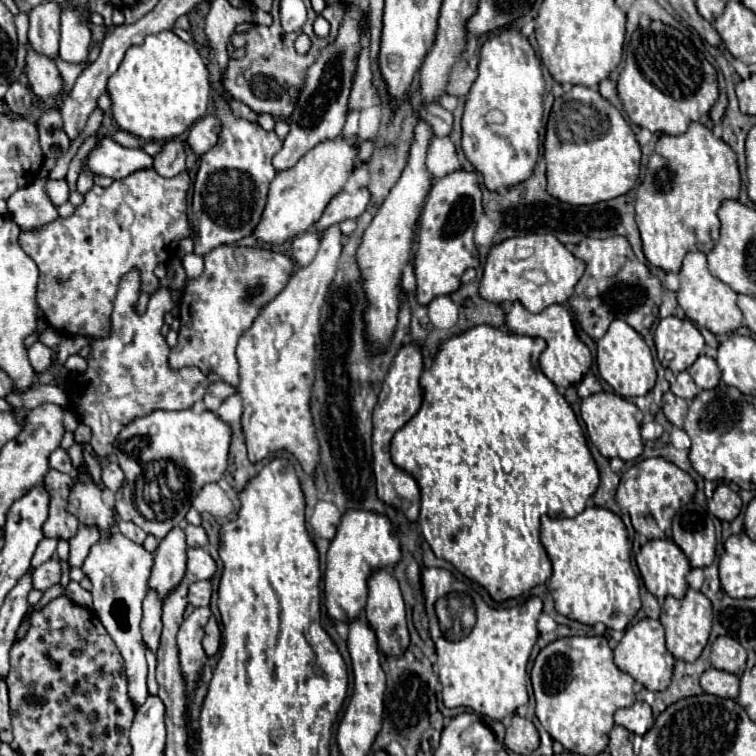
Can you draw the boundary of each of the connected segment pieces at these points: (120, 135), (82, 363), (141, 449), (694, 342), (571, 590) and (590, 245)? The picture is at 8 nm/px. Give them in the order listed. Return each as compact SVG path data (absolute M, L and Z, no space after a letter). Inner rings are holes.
M117 130L117 132L113 134L113 140L115 140L117 144L125 146L125 148L139 148L139 146L141 146L139 138L133 136L133 134L129 134L129 132L125 132L125 130Z
M79 354L69 356L67 362L65 362L65 368L67 368L67 372L71 372L71 374L83 374L83 372L87 370L87 360L81 358Z
M155 410L147 416L131 420L131 424L127 424L119 432L113 444L113 456L119 462L121 470L125 472L123 486L115 492L117 516L121 520L137 524L139 528L143 528L143 532L153 534L159 540L165 538L177 524L183 522L195 494L207 482L217 482L223 476L227 468L229 442L231 442L231 428L209 410L201 414L195 414L191 410L179 410L179 412Z
M675 316L663 318L655 330L657 358L673 374L687 370L701 354L705 340L701 332L689 322ZM665 352L673 352L673 360L665 360Z
M591 506L575 518L541 518L541 544L553 564L553 576L549 578L549 592L555 600L555 610L581 624L605 624L613 630L625 630L627 624L641 608L639 580L631 568L631 542L623 520L607 508Z
M611 236L603 240L587 238L577 244L575 256L585 262L587 270L583 278L577 282L573 296L569 298L569 306L587 336L599 340L605 336L609 324L613 320L625 320L637 332L651 328L659 314L661 304L661 282L655 278L645 264L641 264L629 242L623 236Z

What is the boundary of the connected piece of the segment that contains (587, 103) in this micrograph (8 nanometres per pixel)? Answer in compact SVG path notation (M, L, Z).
M573 86L555 100L547 120L543 156L547 162L547 192L575 206L605 202L629 192L641 166L637 138L621 112L597 90L585 86Z

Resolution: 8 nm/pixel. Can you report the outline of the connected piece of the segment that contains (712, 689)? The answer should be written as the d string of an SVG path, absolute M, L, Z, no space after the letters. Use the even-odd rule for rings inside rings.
M709 668L701 676L701 688L707 694L735 700L739 694L739 678L735 674L729 674L717 668Z

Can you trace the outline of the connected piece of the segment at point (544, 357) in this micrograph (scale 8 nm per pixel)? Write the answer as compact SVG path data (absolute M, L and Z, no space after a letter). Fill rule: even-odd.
M513 302L507 320L505 320L507 328L513 334L527 334L527 336L539 336L547 342L547 348L541 352L539 356L539 368L541 372L559 388L569 388L579 384L579 380L589 372L589 366L593 362L589 348L579 340L575 326L573 326L573 318L569 308L561 306L561 304L553 304L549 308L545 308L539 314L531 314L529 310L523 308L523 304Z

